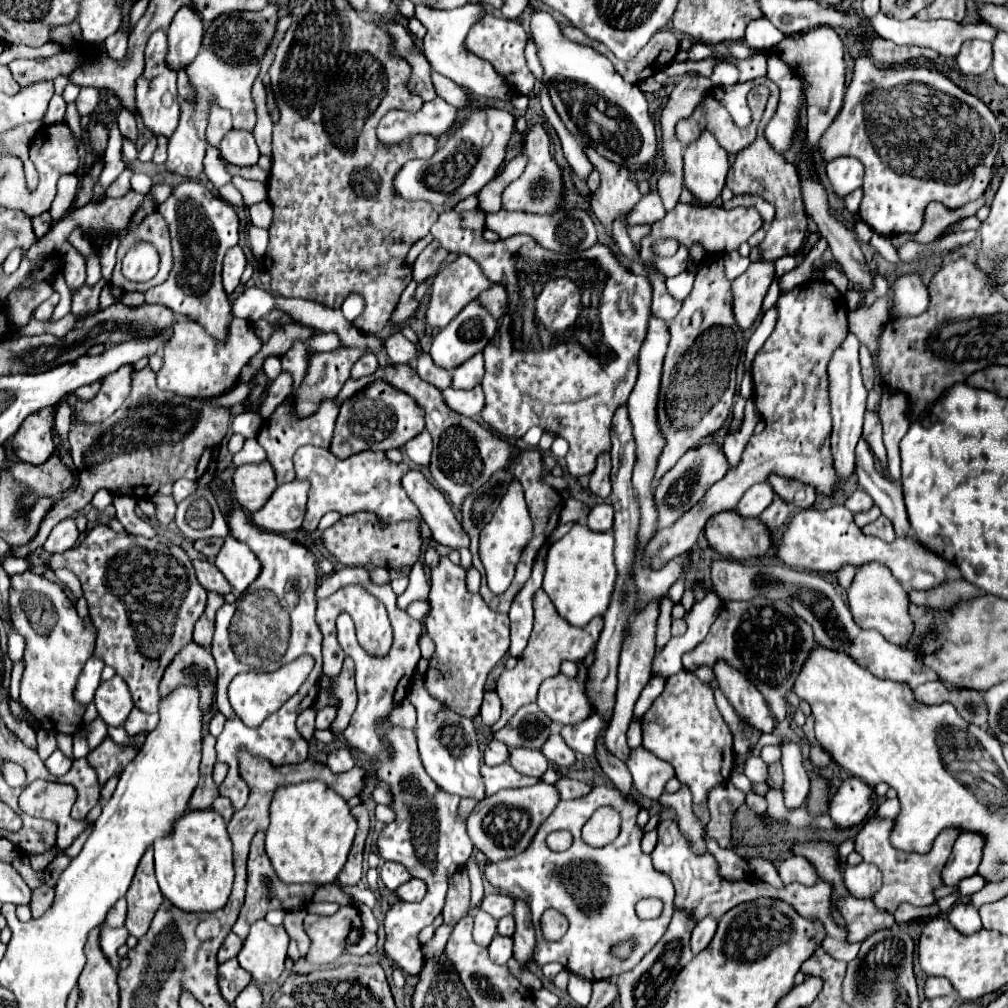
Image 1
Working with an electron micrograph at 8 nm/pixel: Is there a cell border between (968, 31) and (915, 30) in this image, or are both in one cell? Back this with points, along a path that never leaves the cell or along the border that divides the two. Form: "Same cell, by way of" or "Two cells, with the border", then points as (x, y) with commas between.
Same cell, by way of (941, 36)

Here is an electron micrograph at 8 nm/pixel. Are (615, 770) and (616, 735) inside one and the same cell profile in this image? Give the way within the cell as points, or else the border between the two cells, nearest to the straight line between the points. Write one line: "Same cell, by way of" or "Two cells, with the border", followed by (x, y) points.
Two cells, with the border (605, 729), (605, 737), (603, 740), (604, 747), (612, 755), (614, 755), (614, 757), (620, 759), (621, 762), (626, 762)

